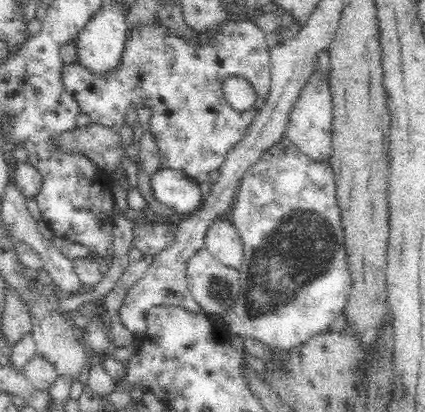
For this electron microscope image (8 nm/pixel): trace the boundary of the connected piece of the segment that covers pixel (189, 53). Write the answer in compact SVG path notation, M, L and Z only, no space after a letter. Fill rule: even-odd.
M251 19L245 20L225 20L221 25L217 26L217 30L207 42L189 42L189 40L183 40L183 38L177 38L177 36L170 35L167 28L152 28L151 26L137 26L128 30L128 38L125 41L125 48L121 57L121 62L119 66L113 70L112 75L107 75L106 77L99 77L93 75L85 67L81 67L79 63L73 63L64 65L62 68L62 81L65 85L65 90L69 91L69 94L72 94L76 101L79 103L81 113L87 114L90 118L91 123L101 124L107 128L119 131L122 128L122 125L125 123L125 115L129 106L133 106L135 110L142 106L150 107L150 131L153 133L155 140L157 141L157 146L159 147L159 158L160 166L167 169L171 168L174 170L183 171L183 173L193 177L195 180L198 180L200 183L208 180L208 174L212 171L217 171L220 166L225 162L226 154L233 150L234 146L237 146L237 143L242 139L242 136L247 132L249 125L253 122L253 119L257 116L257 113L267 100L267 95L270 93L270 64L269 64L269 50L271 44L266 40L266 34L264 34L253 22ZM235 76L239 80L243 81L254 81L254 88L257 92L257 98L255 104L246 111L236 111L231 107L231 105L226 101L224 97L224 92L222 91L223 82L229 77Z

